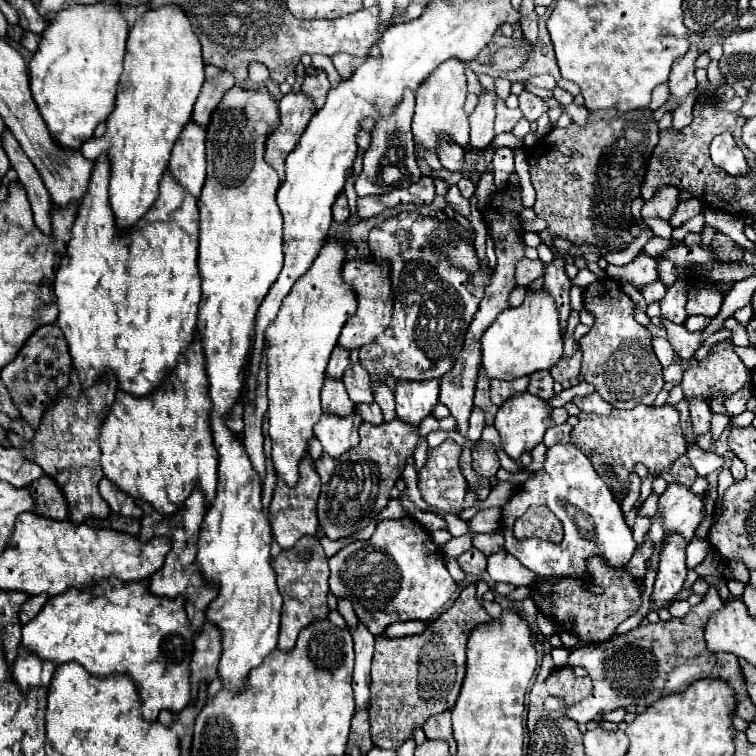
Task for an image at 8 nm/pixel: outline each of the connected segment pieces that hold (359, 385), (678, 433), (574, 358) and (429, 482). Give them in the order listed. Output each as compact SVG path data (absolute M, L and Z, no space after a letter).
M358 364L350 366L346 372L344 372L344 386L348 390L348 396L354 404L362 404L362 402L374 402L374 396L372 396L372 388L370 388L370 378L368 378L368 372Z
M664 404L664 406L636 406L632 410L612 410L608 416L598 416L598 414L578 414L578 424L572 430L572 438L576 446L592 460L596 472L600 474L602 480L612 482L612 476L618 476L628 482L628 476L634 472L634 464L642 462L650 472L652 470L666 470L672 466L672 462L686 452L686 440L680 428L680 414L674 406Z
M578 346L578 350L570 358L560 358L560 362L556 362L556 366L552 366L550 372L556 382L564 384L566 380L580 374L580 362L582 362L582 354L580 354L580 346Z
M444 440L440 446L428 450L428 460L418 472L418 488L422 498L450 514L458 514L468 490L458 468L460 450L462 448L456 442Z

